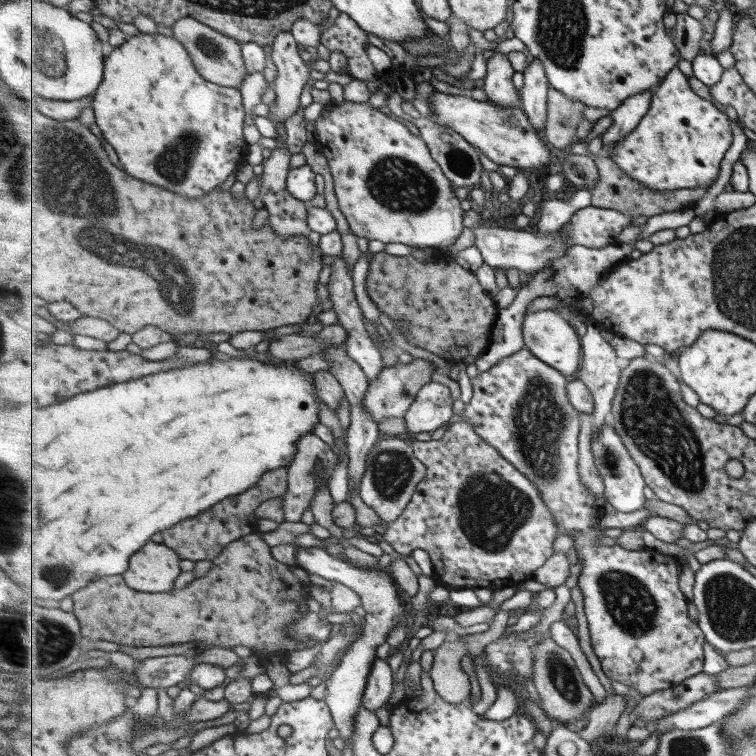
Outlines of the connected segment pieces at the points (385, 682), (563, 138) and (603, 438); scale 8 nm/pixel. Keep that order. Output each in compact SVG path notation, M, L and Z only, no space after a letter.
M378 656L369 674L363 704L371 712L377 712L379 708L388 704L391 694L393 694L393 672L389 668L388 661L385 662L382 656Z
M550 86L548 91L548 123L545 136L555 148L565 150L577 138L577 126L583 118L585 104L567 98L563 92Z
M603 428L599 438L593 440L593 454L599 473L605 480L606 490L604 497L619 512L629 513L643 510L647 498L645 498L645 480L641 476L641 470L637 462L631 457L630 451L621 442L619 434L613 428Z

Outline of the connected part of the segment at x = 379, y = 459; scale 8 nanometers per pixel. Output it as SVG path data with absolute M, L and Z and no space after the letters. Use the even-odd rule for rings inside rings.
M386 436L377 442L369 454L367 473L360 487L360 497L373 508L383 522L397 521L415 495L417 486L427 476L426 465L415 457L411 440L404 436Z

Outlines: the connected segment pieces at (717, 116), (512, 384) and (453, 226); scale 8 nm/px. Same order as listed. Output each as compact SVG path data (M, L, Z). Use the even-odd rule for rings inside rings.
M677 66L669 71L669 76L663 79L652 98L649 113L641 120L635 130L631 131L625 139L615 145L613 153L605 154L619 164L631 178L639 180L643 186L651 190L663 192L681 189L709 188L719 178L721 160L725 152L733 144L733 126L729 116L717 108L713 102L701 98L693 92L686 74Z
M523 348L519 352L503 358L499 364L495 364L491 370L487 372L478 372L477 376L471 380L473 388L473 396L464 409L464 416L467 422L471 423L481 438L485 439L487 443L491 444L497 451L505 458L508 459L519 471L524 472L526 476L538 488L542 493L545 503L550 506L553 515L556 516L556 524L558 525L559 534L567 534L573 538L575 550L577 550L578 560L581 564L581 572L578 577L578 587L581 589L584 597L584 612L588 622L588 628L591 636L591 645L593 651L599 658L602 666L602 671L610 679L615 682L621 682L625 686L630 686L633 689L633 695L636 699L645 698L645 696L651 696L653 692L657 690L667 690L667 688L673 688L685 682L691 677L697 676L703 672L703 660L705 660L705 652L703 652L703 646L705 646L706 636L704 630L700 627L698 621L693 622L691 616L689 616L689 600L685 598L685 594L679 590L679 574L681 573L682 564L677 558L673 556L663 555L653 550L643 551L629 551L625 550L625 547L617 544L612 546L598 546L596 544L597 538L604 535L604 530L595 530L597 523L603 517L601 509L596 509L595 497L592 496L585 486L581 485L579 477L579 430L581 430L581 424L579 424L579 414L581 412L573 406L571 400L569 400L569 379L565 374L561 374L559 370L555 370L553 366L549 366L547 362L543 362L540 358L537 358L535 354L528 348Z
M344 100L339 105L329 107L330 111L323 112L316 121L313 144L328 161L336 200L351 232L366 239L380 240L385 244L403 243L415 249L453 246L463 234L465 210L461 208L461 200L455 196L452 179L443 175L425 140L406 122L389 118L369 102Z

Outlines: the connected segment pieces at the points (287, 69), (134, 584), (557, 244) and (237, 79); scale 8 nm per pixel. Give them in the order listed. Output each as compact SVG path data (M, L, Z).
M291 31L277 36L270 56L279 75L272 84L276 99L269 107L268 118L273 124L281 124L301 108L301 92L311 78L311 65L310 59L299 50L299 43Z
M153 540L132 557L128 572L122 574L129 587L143 593L163 593L173 590L173 581L181 574L181 556L164 542Z
M478 224L470 229L475 236L474 246L480 251L483 262L491 267L517 268L533 277L543 272L543 268L551 266L555 260L564 258L570 248L561 235L561 228L548 234Z
M183 18L172 26L173 37L185 46L185 49L196 63L196 68L203 78L211 82L226 87L243 86L243 81L247 78L247 64L245 56L242 54L242 44L236 39L225 34L220 34L219 30L195 18Z

